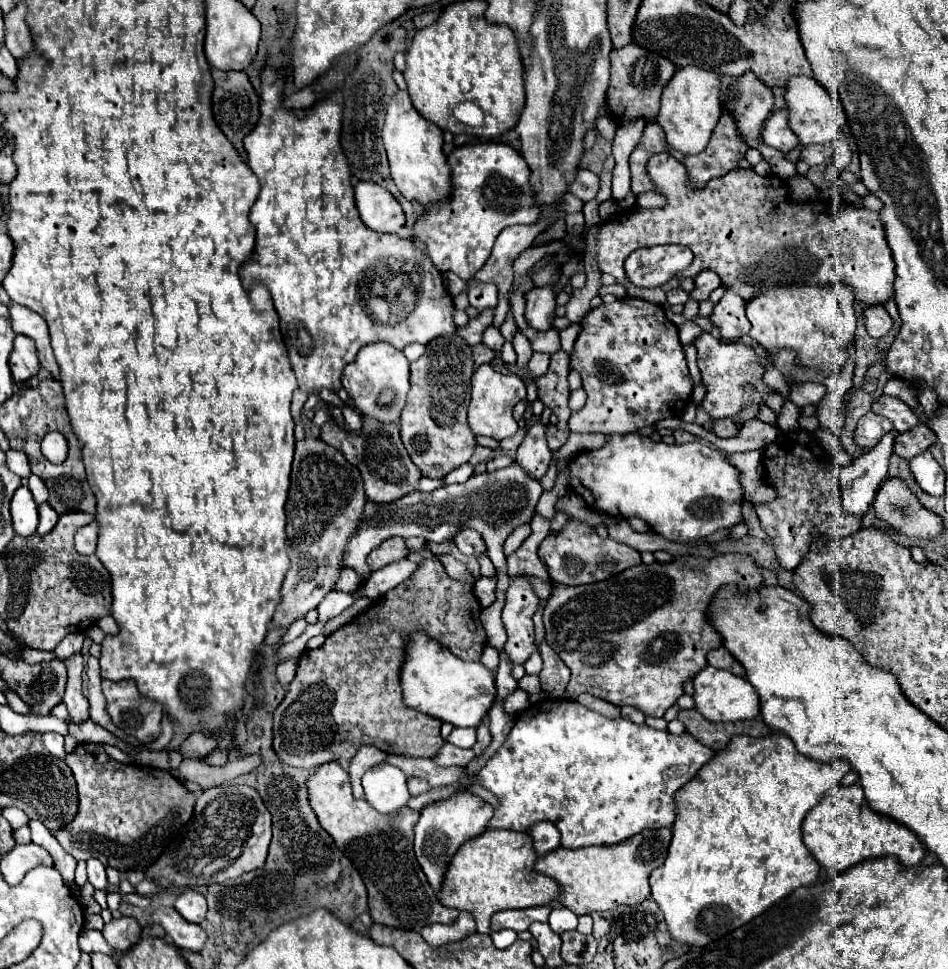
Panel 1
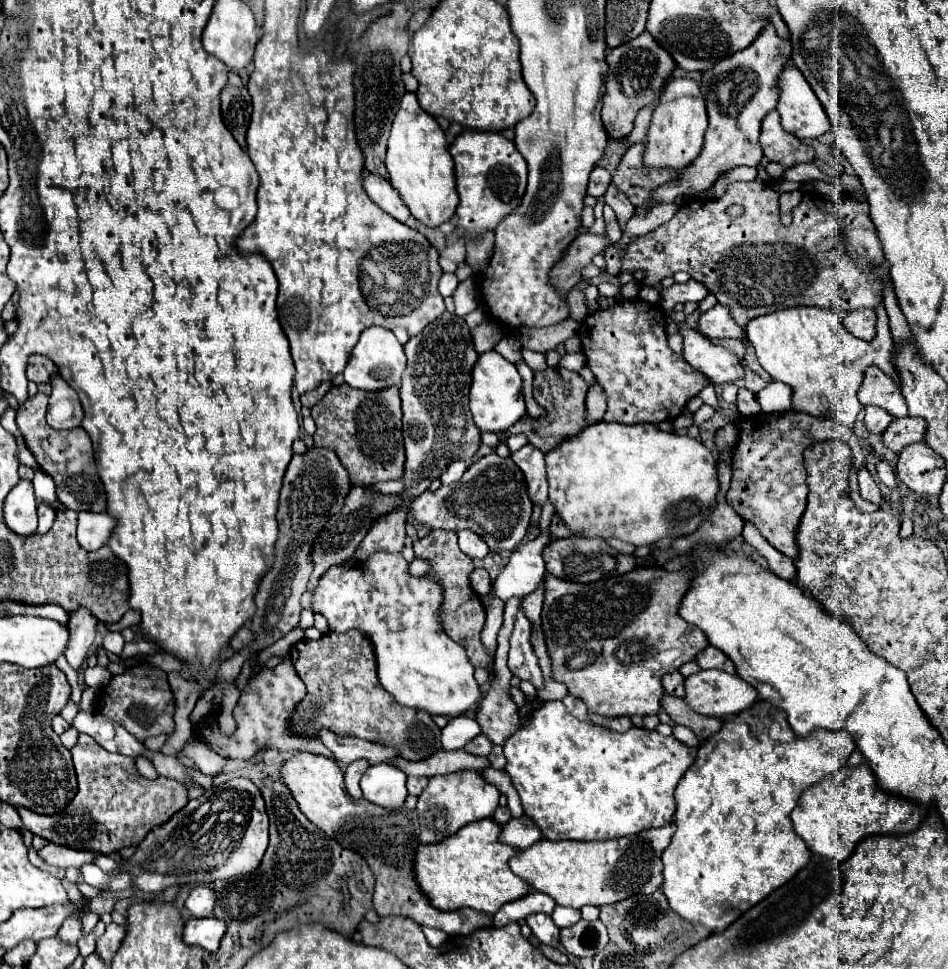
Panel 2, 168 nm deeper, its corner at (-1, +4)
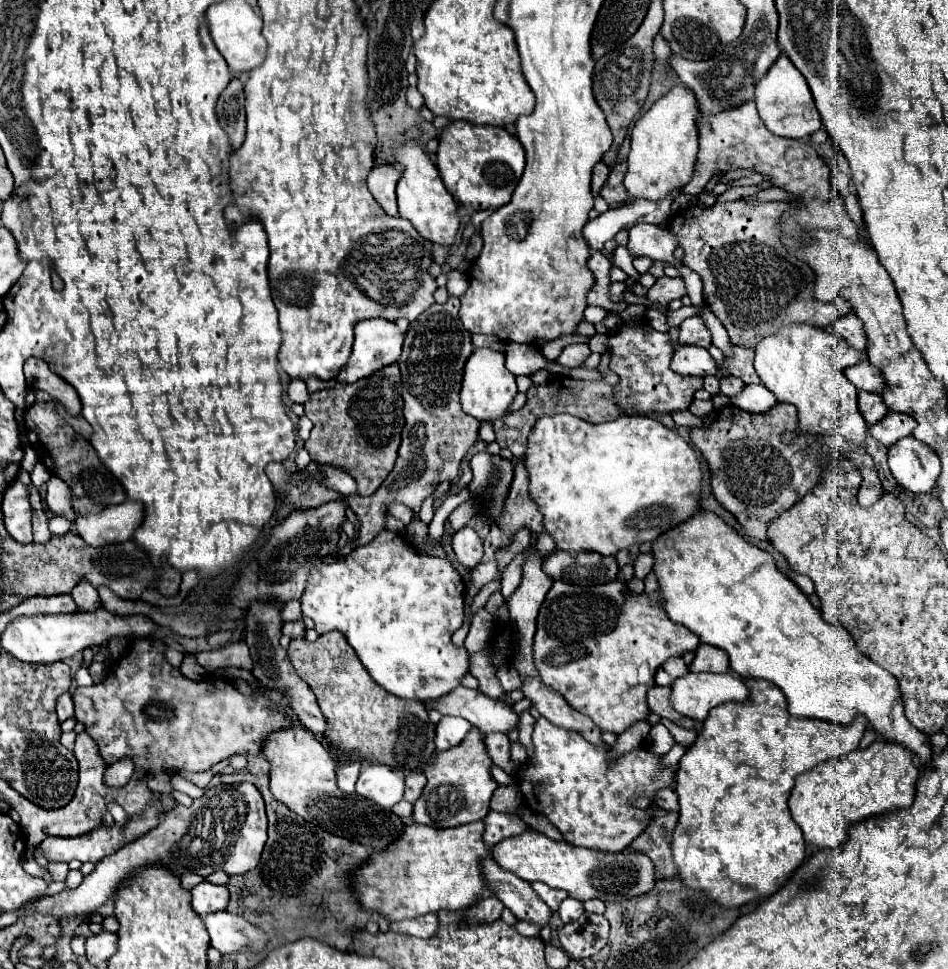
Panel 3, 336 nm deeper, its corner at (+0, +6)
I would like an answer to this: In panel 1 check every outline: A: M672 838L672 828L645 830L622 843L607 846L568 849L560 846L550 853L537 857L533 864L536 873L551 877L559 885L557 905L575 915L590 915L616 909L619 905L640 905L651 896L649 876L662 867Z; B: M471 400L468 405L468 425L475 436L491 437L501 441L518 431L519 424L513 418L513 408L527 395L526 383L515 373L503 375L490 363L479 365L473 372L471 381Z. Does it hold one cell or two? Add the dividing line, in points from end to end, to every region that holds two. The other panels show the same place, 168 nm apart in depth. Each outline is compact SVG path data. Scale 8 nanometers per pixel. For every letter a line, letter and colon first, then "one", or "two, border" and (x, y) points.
A: one
B: one

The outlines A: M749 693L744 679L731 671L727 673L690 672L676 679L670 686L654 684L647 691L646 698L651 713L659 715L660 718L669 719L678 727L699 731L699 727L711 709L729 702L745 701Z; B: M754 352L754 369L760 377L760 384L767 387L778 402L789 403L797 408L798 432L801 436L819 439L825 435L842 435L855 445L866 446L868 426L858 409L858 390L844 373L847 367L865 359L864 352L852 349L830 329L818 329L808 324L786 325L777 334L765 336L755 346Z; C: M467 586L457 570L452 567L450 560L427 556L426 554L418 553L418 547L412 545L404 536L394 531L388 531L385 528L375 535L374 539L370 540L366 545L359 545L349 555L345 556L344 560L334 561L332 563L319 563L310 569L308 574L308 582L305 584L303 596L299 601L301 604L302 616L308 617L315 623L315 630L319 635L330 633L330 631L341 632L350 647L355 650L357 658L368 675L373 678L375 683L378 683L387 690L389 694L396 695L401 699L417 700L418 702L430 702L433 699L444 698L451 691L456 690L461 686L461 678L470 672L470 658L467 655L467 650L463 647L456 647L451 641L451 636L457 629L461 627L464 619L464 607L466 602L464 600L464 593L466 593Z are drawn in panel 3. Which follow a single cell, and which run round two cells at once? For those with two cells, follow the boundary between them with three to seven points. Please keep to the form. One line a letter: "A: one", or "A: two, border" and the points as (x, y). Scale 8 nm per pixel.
A: two, border (670, 686), (669, 703), (681, 714), (692, 718), (699, 726)
B: one
C: one

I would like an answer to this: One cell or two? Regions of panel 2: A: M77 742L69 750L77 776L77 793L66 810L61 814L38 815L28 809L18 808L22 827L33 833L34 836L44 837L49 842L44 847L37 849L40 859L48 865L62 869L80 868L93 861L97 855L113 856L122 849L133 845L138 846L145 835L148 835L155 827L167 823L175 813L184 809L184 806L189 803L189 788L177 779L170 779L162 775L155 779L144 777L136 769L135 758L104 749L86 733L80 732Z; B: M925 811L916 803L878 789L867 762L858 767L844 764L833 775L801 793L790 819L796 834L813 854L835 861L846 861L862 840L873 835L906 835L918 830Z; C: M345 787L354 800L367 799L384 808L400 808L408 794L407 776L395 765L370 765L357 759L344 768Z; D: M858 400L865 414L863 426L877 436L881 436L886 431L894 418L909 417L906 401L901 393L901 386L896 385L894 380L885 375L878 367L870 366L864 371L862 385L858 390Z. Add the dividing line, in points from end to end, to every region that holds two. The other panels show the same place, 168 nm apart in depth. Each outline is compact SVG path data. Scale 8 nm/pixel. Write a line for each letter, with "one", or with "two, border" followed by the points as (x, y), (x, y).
A: two, border (49, 842), (62, 844), (69, 848), (89, 850), (97, 854)
B: one
C: two, border (369, 764), (362, 773), (359, 782), (363, 797)
D: two, border (863, 407), (866, 404), (877, 405), (895, 417)

